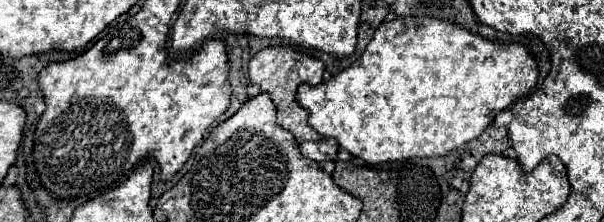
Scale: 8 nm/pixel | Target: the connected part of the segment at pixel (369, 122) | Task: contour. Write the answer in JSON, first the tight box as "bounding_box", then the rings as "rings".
{"bounding_box":[297,18,539,164],"rings":[[[395,18],[389,22],[383,22],[373,40],[369,42],[367,50],[361,54],[361,58],[349,66],[347,70],[335,74],[331,80],[321,82],[317,86],[309,86],[309,84],[301,84],[297,90],[297,100],[301,106],[305,106],[309,110],[309,124],[325,138],[337,138],[339,146],[347,152],[351,152],[353,156],[363,158],[369,164],[381,164],[381,162],[393,162],[393,160],[407,160],[413,156],[441,156],[447,154],[455,148],[459,148],[461,144],[467,144],[469,140],[473,140],[477,134],[481,134],[495,118],[497,112],[509,108],[517,98],[523,98],[529,94],[529,90],[535,86],[539,76],[537,70],[537,62],[531,56],[531,52],[523,46],[523,44],[515,44],[515,42],[493,42],[493,40],[485,40],[479,34],[473,34],[453,22],[445,22],[441,18]]]}

